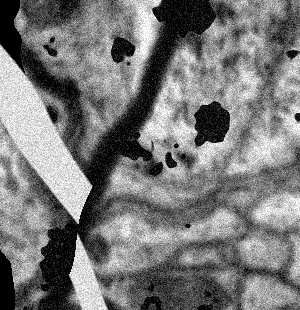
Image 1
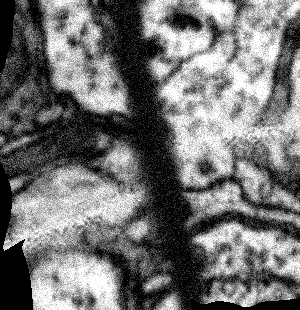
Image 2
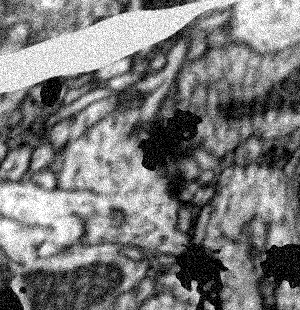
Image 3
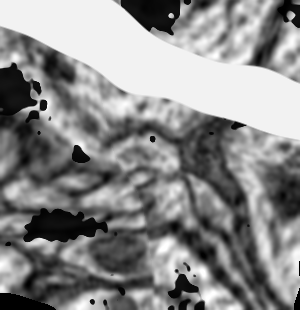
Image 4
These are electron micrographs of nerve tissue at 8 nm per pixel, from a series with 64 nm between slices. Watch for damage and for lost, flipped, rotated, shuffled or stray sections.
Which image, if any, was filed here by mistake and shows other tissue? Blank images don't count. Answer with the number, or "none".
3

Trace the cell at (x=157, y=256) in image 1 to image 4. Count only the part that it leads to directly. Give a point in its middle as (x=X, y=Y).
(x=146, y=149)

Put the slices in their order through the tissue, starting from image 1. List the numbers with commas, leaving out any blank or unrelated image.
1, 2, 4

